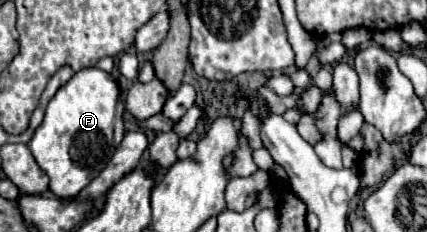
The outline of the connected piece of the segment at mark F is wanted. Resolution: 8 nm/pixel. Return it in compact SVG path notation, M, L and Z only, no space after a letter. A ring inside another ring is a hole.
M100 68L78 70L50 100L42 124L28 142L38 166L50 178L50 190L58 198L74 198L110 162L114 154L112 124L120 90L116 80Z

